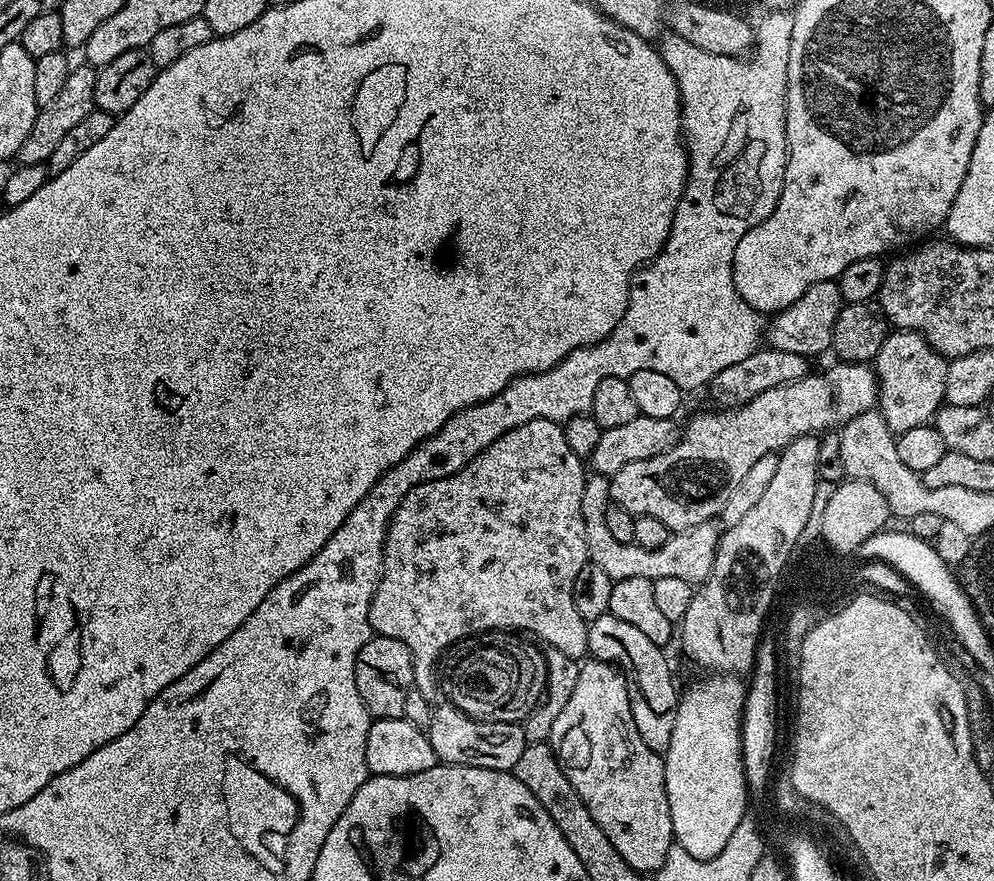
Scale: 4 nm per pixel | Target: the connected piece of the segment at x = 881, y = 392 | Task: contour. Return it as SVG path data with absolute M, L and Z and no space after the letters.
M889 331L874 361L878 381L878 411L894 434L929 423L945 403L948 360L935 352L919 332Z

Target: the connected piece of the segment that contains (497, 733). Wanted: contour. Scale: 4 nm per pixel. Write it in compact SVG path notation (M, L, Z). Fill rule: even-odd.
M451 702L433 707L430 726L426 729L434 754L442 757L443 763L474 766L486 770L512 772L522 750L528 743L524 729L519 723L511 724L501 720L486 720L464 712Z

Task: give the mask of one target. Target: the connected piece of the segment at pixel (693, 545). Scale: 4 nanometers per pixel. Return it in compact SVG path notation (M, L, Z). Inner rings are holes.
M599 474L589 475L584 481L584 489L582 490L582 522L586 526L586 546L588 547L589 561L602 566L602 570L606 570L606 574L614 582L622 578L646 578L650 581L658 578L682 578L682 582L690 582L694 586L703 584L714 566L716 548L720 545L722 535L721 529L716 529L717 525L712 522L700 524L697 528L688 528L684 532L669 535L668 540L661 548L643 548L634 543L618 542L618 538L614 538L614 534L610 534L610 530L606 526L606 506L610 502L608 482L609 477Z

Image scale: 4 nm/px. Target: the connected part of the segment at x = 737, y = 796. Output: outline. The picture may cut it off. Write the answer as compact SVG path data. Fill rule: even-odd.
M712 674L708 680L700 680L697 684L692 684L688 689L683 689L680 696L680 705L676 707L676 717L674 718L674 735L670 737L670 746L667 752L663 753L664 757L664 777L666 778L667 804L670 806L672 833L677 845L686 850L692 857L699 860L709 860L716 857L726 846L726 842L730 840L730 835L734 834L734 830L745 819L746 806L748 807L748 795L746 789L746 780L743 770L743 754L740 748L740 727L741 716L744 710L745 685L739 684L737 677L732 674Z

